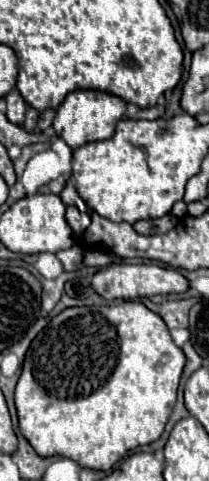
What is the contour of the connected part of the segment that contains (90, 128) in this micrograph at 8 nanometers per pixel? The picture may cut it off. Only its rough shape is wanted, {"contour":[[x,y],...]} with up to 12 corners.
{"contour":[[75,90],[53,128],[71,148],[113,136],[127,102]]}

